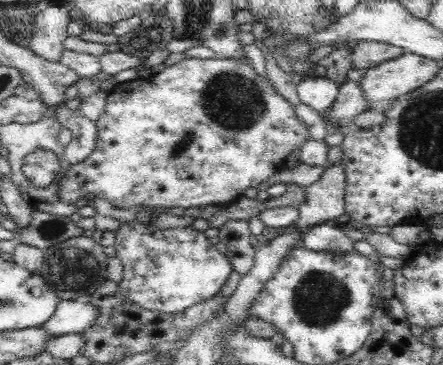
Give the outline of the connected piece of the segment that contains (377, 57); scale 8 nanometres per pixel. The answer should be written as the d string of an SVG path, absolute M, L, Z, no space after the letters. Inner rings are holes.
M360 42L352 49L352 68L368 70L377 64L395 59L405 51L397 46L381 42Z

